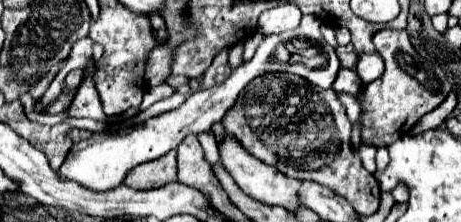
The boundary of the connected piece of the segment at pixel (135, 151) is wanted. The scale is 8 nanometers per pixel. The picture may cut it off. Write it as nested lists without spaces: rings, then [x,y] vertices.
[[[303,16],[301,20],[301,26],[295,30],[295,32],[287,32],[287,34],[273,34],[273,36],[265,36],[261,46],[257,48],[255,56],[245,62],[243,66],[239,66],[237,70],[231,72],[231,76],[219,84],[219,86],[213,86],[209,90],[203,90],[203,92],[195,92],[189,100],[185,100],[177,110],[171,110],[171,112],[165,112],[165,114],[159,114],[159,116],[153,116],[149,120],[145,120],[145,124],[139,124],[139,126],[133,126],[133,128],[125,128],[125,130],[117,130],[117,132],[93,132],[91,138],[87,140],[81,140],[77,144],[73,144],[71,148],[71,154],[65,158],[65,162],[61,164],[59,168],[59,178],[69,178],[71,182],[81,182],[81,186],[93,190],[93,192],[103,192],[103,190],[113,190],[117,188],[127,172],[131,168],[135,168],[137,164],[143,164],[143,162],[149,162],[149,160],[155,160],[155,158],[161,158],[163,154],[167,154],[169,150],[177,148],[189,134],[195,134],[199,136],[201,132],[209,132],[213,124],[217,124],[223,114],[235,104],[239,92],[259,74],[265,74],[265,72],[293,72],[301,78],[305,78],[307,82],[311,82],[313,86],[317,88],[333,88],[333,82],[337,78],[337,72],[339,72],[339,62],[337,62],[337,56],[335,56],[335,50],[333,48],[325,48],[325,54],[327,54],[327,66],[321,66],[321,68],[307,68],[303,64],[291,64],[291,62],[279,62],[275,60],[275,50],[281,42],[289,42],[291,38],[311,38],[315,42],[323,42],[321,38],[321,32],[319,32],[319,26],[321,26],[321,20],[317,16]]]

